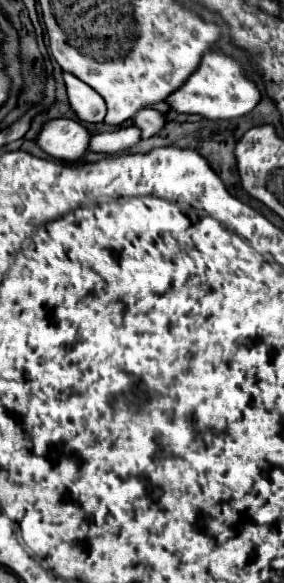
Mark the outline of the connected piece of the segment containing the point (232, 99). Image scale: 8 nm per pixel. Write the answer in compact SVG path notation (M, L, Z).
M208 52L206 58L202 58L198 70L190 76L190 80L178 92L174 92L174 96L168 96L166 102L178 112L200 114L210 120L232 120L250 114L260 104L260 100L262 92L246 76L238 58Z

